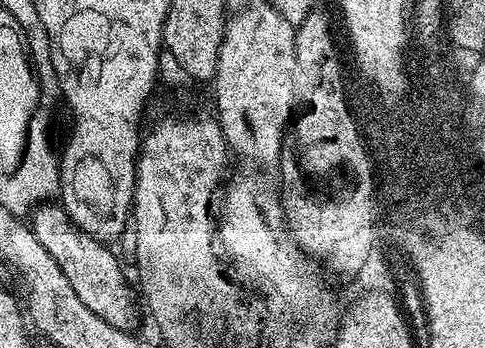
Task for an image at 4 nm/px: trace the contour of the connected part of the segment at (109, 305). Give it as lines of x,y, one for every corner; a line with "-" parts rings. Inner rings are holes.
42,204
36,207
31,214
31,225
39,244
43,244
43,248
55,256
59,268
63,268
63,276
67,276
71,288
75,288
75,296
79,296
79,300
83,300
83,304
87,304
87,308
99,316
99,320
107,320
111,328
136,331
142,310
139,294
134,283
133,286
129,283
120,260
105,247
108,245
83,233
60,204

